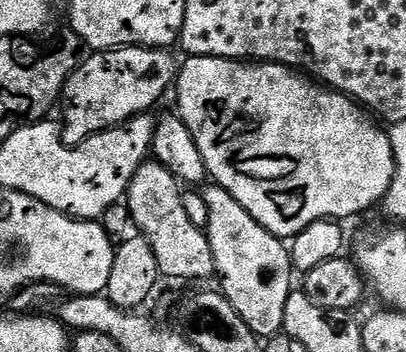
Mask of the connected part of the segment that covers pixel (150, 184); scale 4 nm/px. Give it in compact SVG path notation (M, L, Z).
M149 161L143 163L128 186L126 204L132 219L136 222L135 230L150 241L150 249L154 249L154 257L158 257L158 269L161 276L167 279L208 279L216 275L214 253L210 253L210 241L201 228L190 225L190 217L186 217L186 209L182 206L182 184L176 179L170 169L160 163Z

